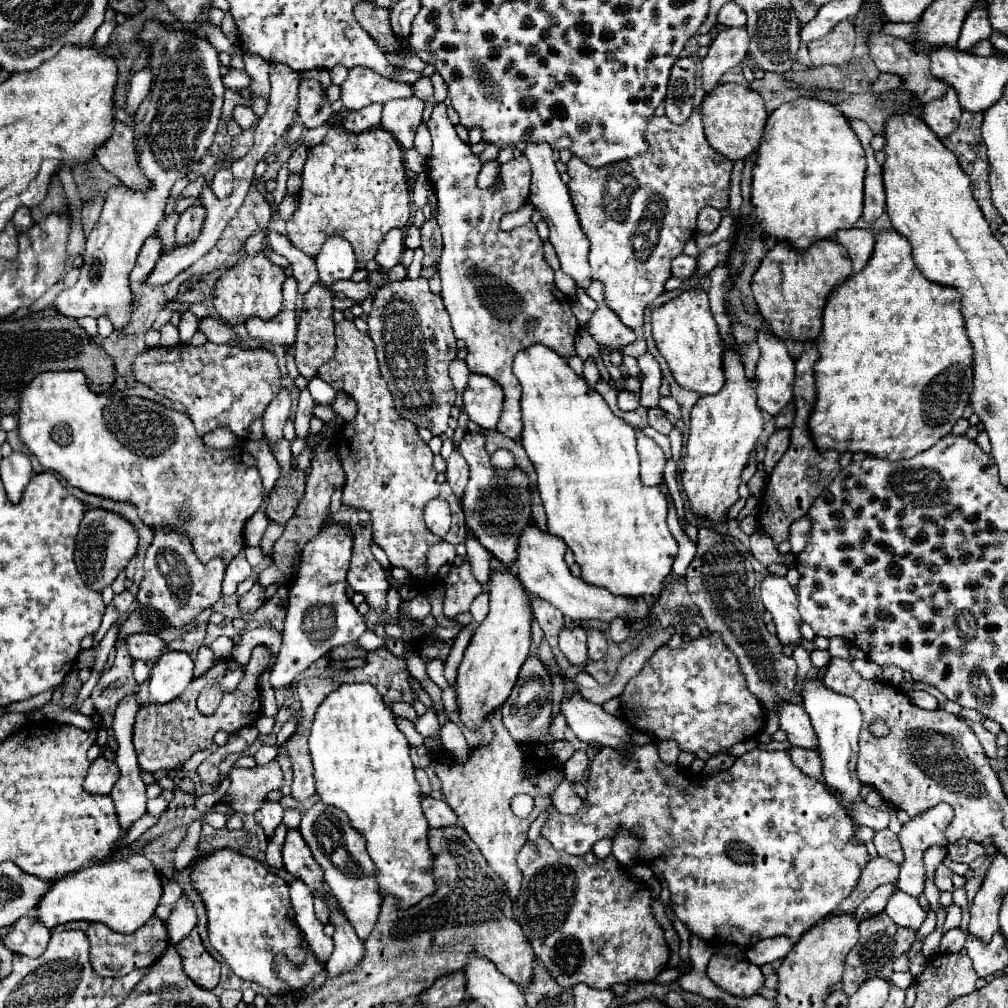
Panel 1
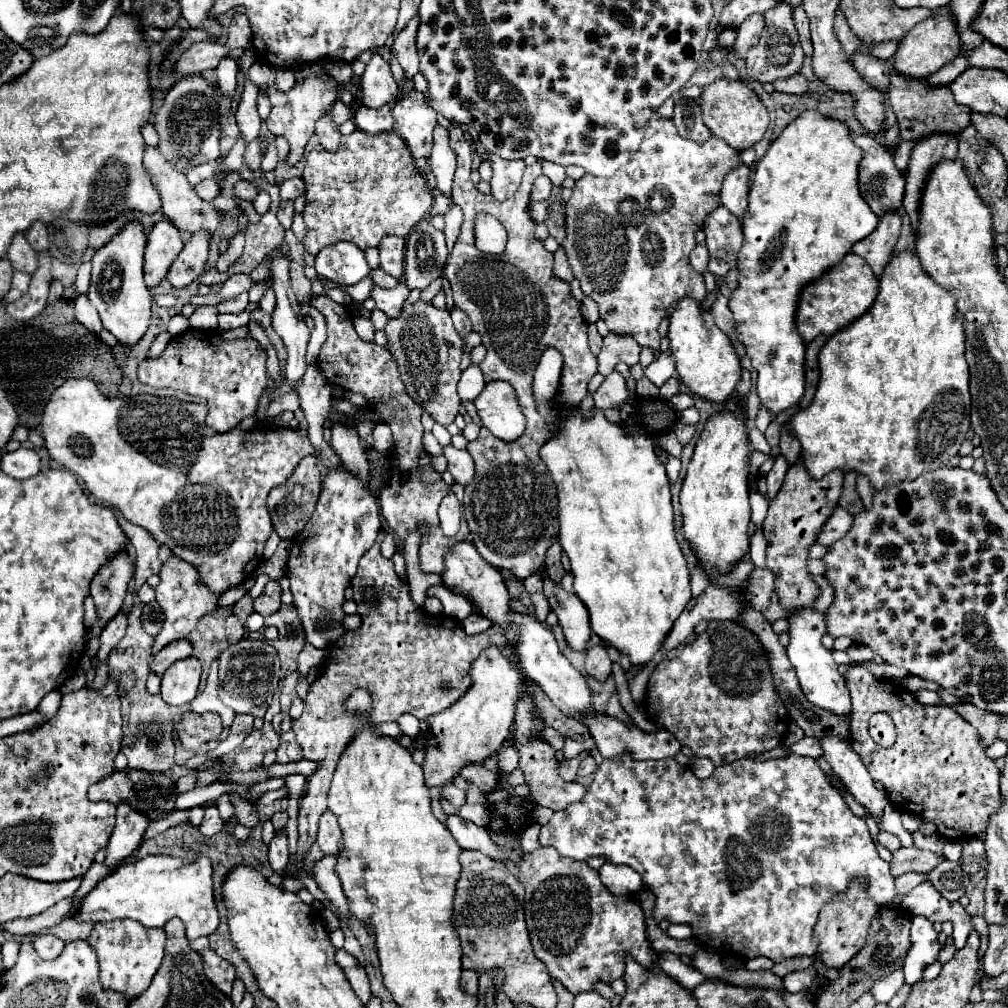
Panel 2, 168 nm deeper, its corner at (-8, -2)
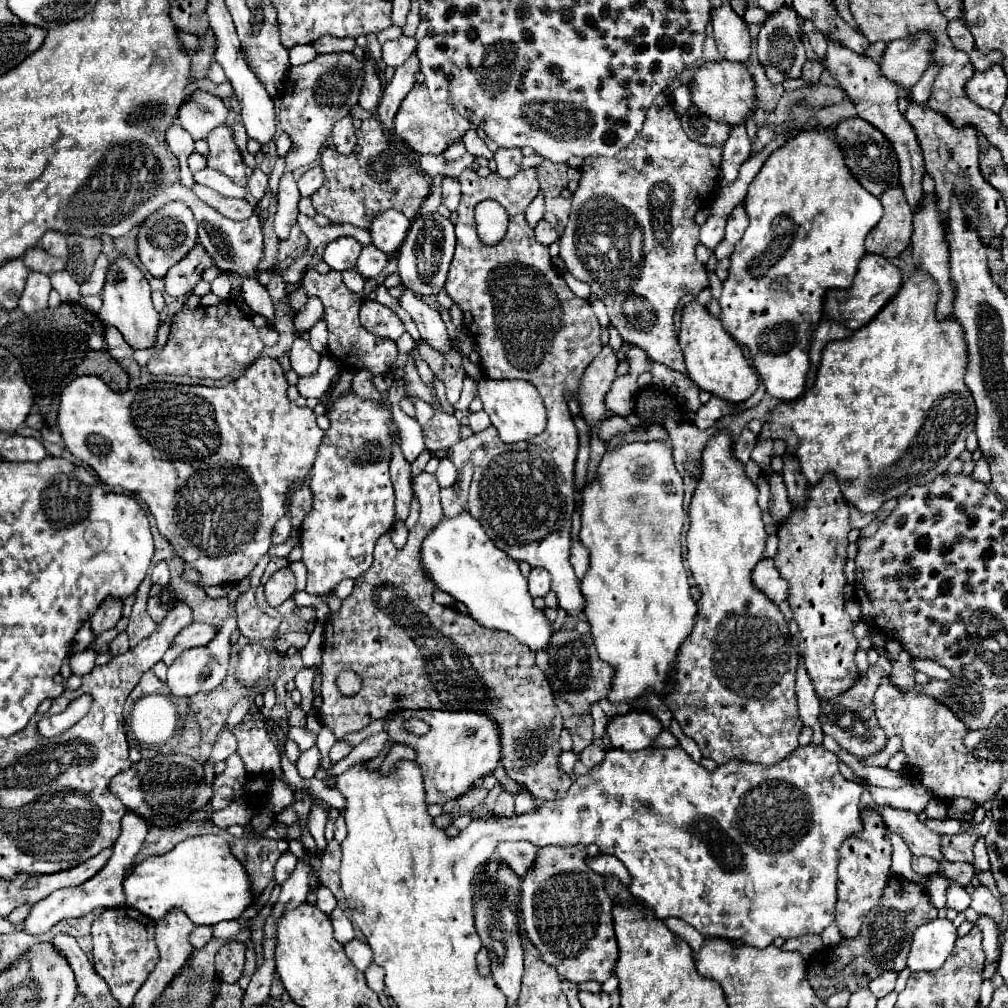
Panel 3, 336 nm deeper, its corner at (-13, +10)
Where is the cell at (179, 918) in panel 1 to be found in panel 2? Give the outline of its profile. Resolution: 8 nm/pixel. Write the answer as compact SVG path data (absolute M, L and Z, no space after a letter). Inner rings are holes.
M147 856L143 860L125 862L83 898L81 914L77 914L75 920L95 924L95 922L131 918L131 920L141 922L147 928L163 928L167 920L171 920L173 916L185 922L189 940L195 940L199 936L209 936L211 932L217 930L219 914L217 914L217 906L213 898L213 868L207 856L197 856L193 862L187 862L187 858L173 858L173 856Z

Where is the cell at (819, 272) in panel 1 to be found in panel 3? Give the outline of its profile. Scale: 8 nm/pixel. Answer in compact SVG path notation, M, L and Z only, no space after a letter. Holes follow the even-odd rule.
M866 252L862 256L860 264L858 264L854 284L846 290L830 288L826 292L826 296L824 296L824 314L832 320L842 322L850 330L858 330L860 326L864 326L866 322L870 322L870 318L874 318L878 314L878 310L898 292L900 284L902 284L902 274L894 264L890 264L886 258L882 258L878 254Z

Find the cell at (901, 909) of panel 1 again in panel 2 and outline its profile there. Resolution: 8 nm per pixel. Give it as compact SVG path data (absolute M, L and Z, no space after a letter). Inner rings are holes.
M913 916L911 926L911 948L905 954L903 964L903 976L907 984L915 984L923 978L923 972L927 966L937 962L941 944L937 940L937 932L933 928L933 922L921 916Z

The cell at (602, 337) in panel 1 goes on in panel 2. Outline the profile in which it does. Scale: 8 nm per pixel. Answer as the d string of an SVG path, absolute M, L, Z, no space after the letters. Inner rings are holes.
M609 334L603 340L603 348L601 348L599 356L597 356L599 374L609 376L619 362L635 366L639 362L639 352L641 352L641 348L637 346L637 342L633 342L633 338L629 338L629 336L619 338L615 334Z

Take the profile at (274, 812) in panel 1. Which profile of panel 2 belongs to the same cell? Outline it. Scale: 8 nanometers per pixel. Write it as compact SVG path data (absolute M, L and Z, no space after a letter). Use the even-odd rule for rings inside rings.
M275 832L275 838L269 846L269 864L277 874L285 874L289 862L289 850L287 850L287 834L283 832Z

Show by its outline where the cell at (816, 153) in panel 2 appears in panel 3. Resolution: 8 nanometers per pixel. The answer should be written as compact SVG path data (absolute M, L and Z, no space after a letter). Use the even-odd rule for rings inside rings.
M832 128L800 130L784 146L774 150L760 174L752 180L744 208L750 226L730 256L730 274L720 296L720 320L732 338L750 348L766 392L782 402L790 402L806 390L806 374L810 370L808 348L822 318L822 298L828 288L850 286L858 262L866 252L864 238L880 222L884 208L876 196L854 180Z

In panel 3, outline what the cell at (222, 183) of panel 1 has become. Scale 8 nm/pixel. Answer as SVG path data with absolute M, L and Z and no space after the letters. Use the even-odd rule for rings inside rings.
M256 168L250 176L248 176L248 192L256 198L256 200L260 200L262 196L264 196L264 192L266 192L266 186L268 186L268 176L260 170L260 168Z

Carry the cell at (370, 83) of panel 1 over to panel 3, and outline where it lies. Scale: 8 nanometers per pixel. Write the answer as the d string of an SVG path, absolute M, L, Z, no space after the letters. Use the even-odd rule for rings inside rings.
M400 36L394 42L384 42L382 44L382 62L386 66L398 68L410 58L410 54L414 50L416 50L416 40L408 38L408 36Z

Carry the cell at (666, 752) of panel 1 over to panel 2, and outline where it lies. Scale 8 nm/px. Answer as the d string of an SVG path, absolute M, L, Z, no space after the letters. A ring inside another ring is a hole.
M597 712L597 722L585 722L589 726L589 732L597 744L597 750L603 758L617 758L621 754L631 754L633 760L663 760L669 756L675 756L681 750L681 744L673 734L667 730L657 730L657 732L643 732L633 724L625 724L617 718L607 716L605 712Z

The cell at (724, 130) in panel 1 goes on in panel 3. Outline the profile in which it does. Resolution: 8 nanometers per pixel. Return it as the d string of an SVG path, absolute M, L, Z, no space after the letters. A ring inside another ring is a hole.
M716 60L716 62L706 62L700 66L690 82L692 90L692 102L706 112L714 122L726 122L730 126L738 126L746 122L758 106L756 98L756 84L742 62L730 62L730 60Z

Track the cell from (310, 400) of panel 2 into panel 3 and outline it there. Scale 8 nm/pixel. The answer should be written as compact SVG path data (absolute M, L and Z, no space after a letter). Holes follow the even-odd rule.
M294 340L294 346L290 350L290 364L298 376L312 376L320 366L320 358L322 356L316 350L312 350L312 346L306 340Z

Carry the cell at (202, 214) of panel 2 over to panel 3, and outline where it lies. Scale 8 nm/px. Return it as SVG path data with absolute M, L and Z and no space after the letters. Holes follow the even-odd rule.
M194 184L190 188L202 202L206 202L208 206L212 206L216 212L220 212L222 216L230 218L230 220L246 220L252 214L252 206L246 200L238 200L238 198L226 198L220 196L218 192L210 190L210 188L202 188L200 184Z

